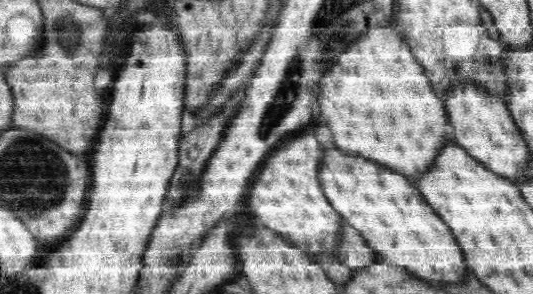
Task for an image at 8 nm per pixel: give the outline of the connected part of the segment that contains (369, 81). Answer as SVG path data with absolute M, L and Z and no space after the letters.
M393 27L363 33L357 45L347 47L341 57L336 57L336 63L323 75L320 87L320 115L316 121L331 129L336 147L345 153L373 159L401 175L419 175L433 165L435 155L447 143L445 125L449 124L449 116L444 100L431 89L424 66Z

